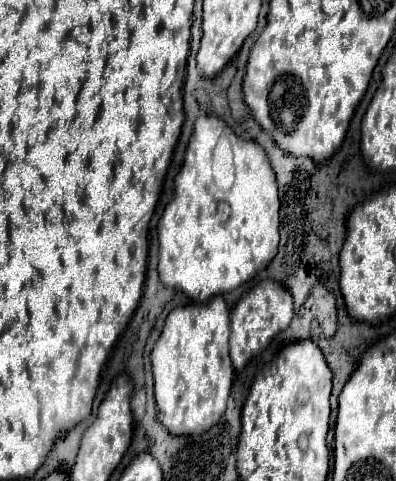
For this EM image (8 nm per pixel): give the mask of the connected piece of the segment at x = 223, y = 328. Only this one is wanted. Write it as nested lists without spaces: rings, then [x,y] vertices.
[[[212,297],[212,301],[208,303],[182,305],[168,313],[164,331],[150,353],[158,419],[168,429],[168,433],[202,435],[210,427],[214,427],[224,415],[234,377],[234,367],[228,355],[228,333],[230,333],[230,315],[224,297]]]

